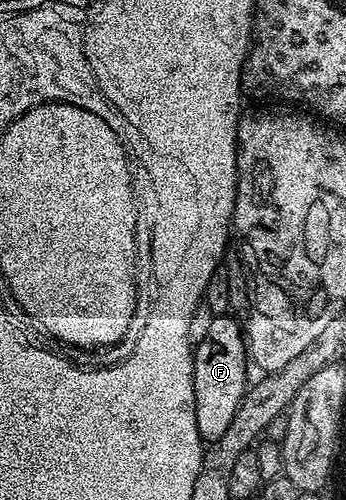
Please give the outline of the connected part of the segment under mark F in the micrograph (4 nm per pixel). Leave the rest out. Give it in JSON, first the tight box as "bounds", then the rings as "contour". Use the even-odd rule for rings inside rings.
{"bounds":[194,315,248,443],"contour":[[[215,315],[212,319],[211,331],[207,340],[194,349],[194,390],[196,391],[196,423],[203,442],[213,443],[228,431],[228,423],[234,421],[236,411],[248,388],[246,381],[246,365],[248,366],[248,346],[244,336],[243,326],[237,325],[235,318],[230,315]]]}

